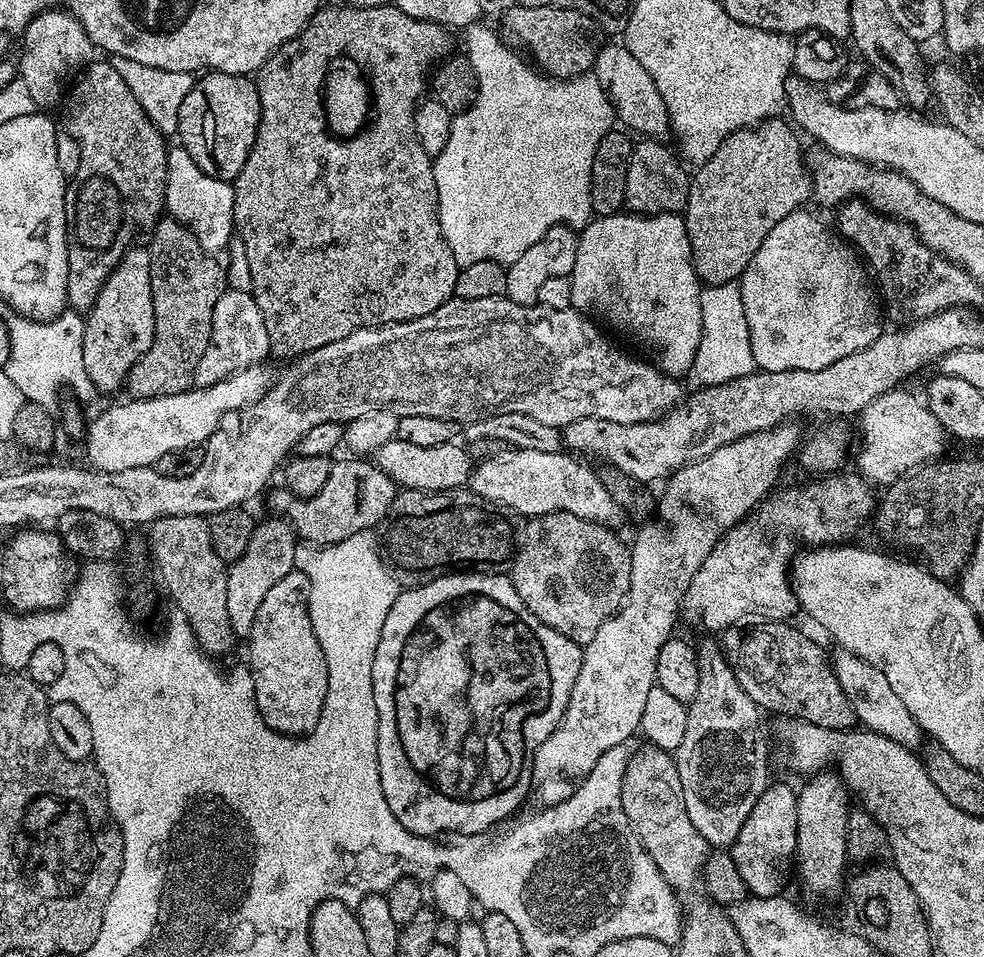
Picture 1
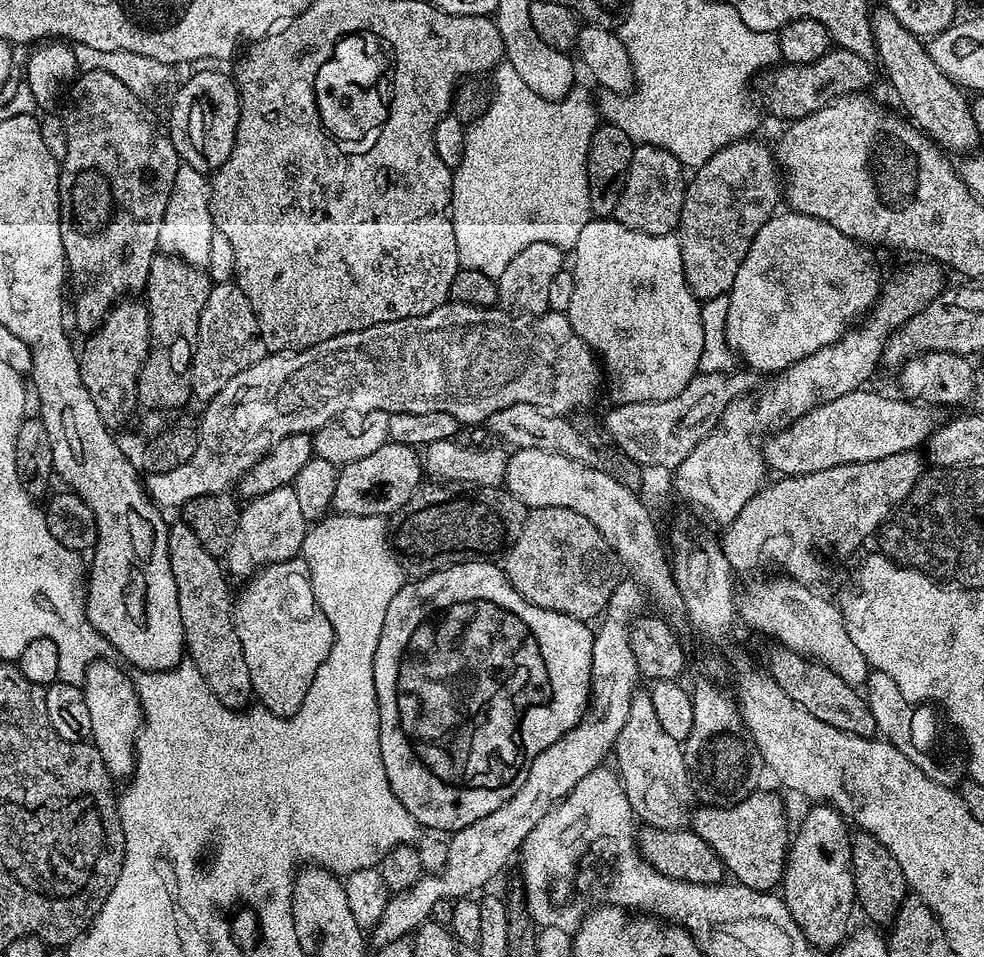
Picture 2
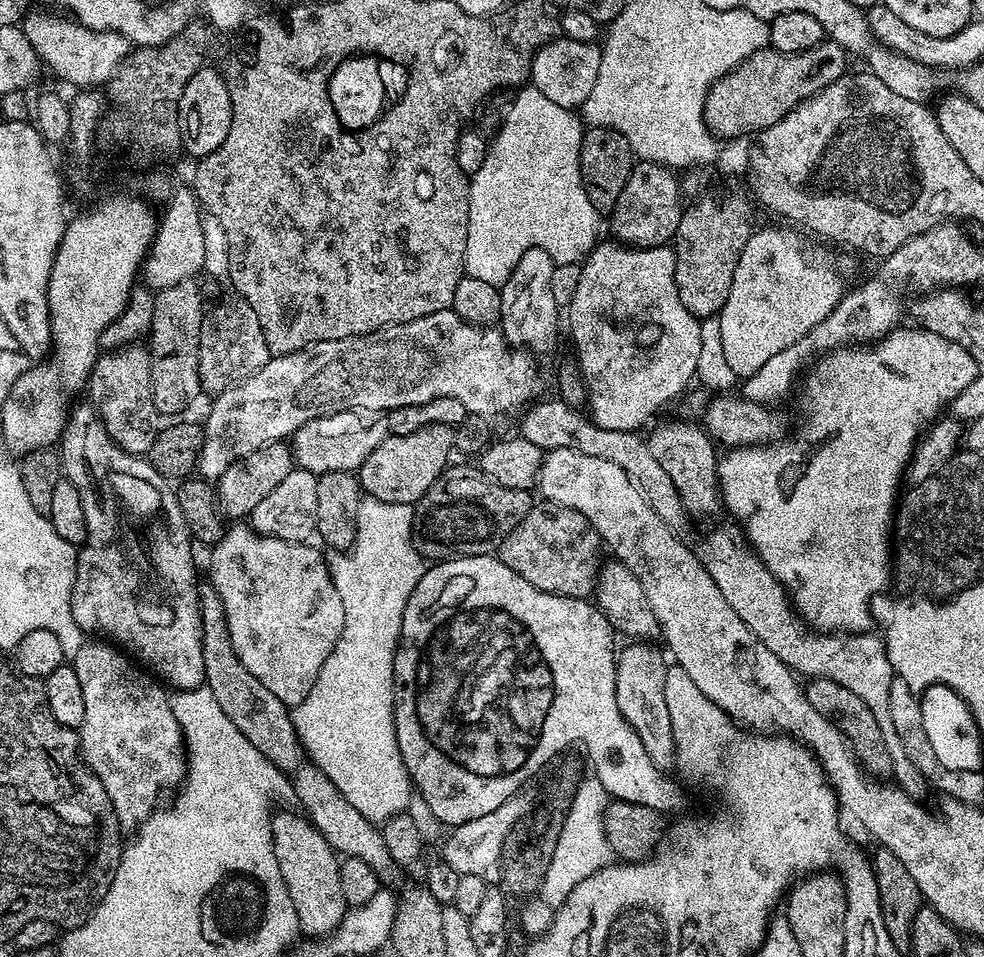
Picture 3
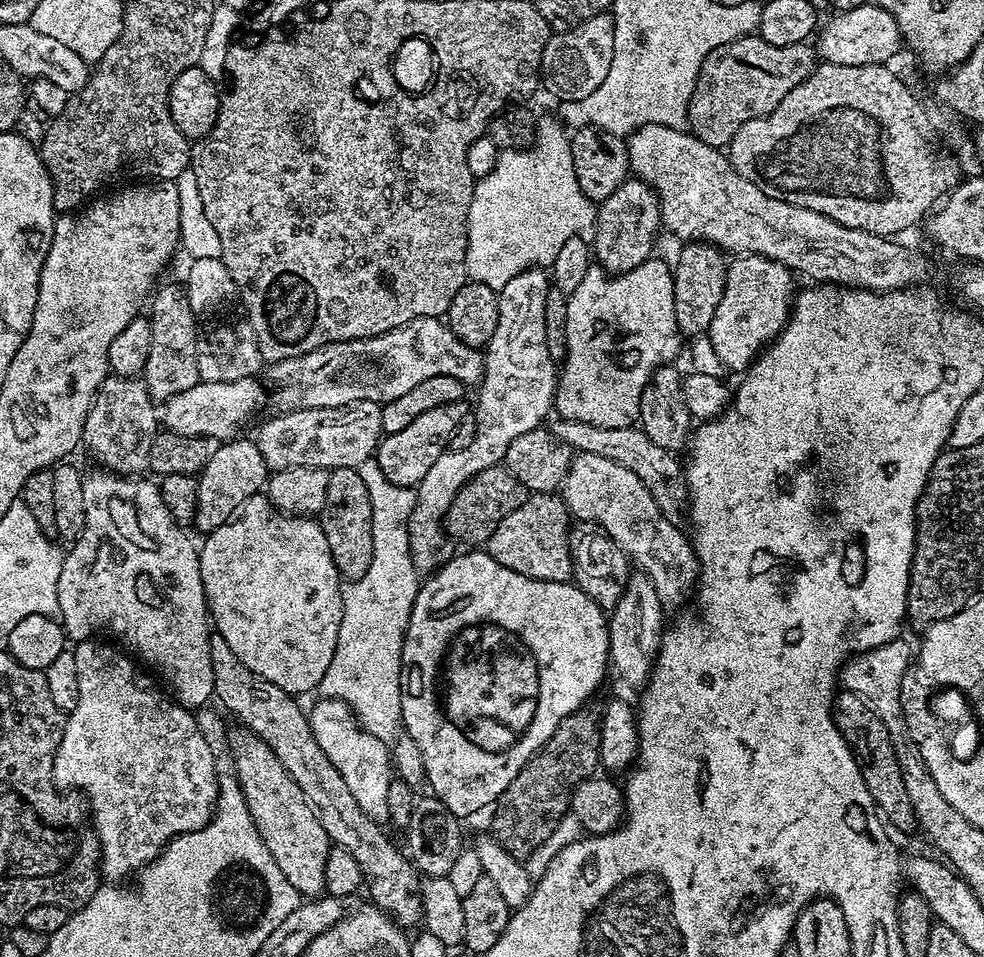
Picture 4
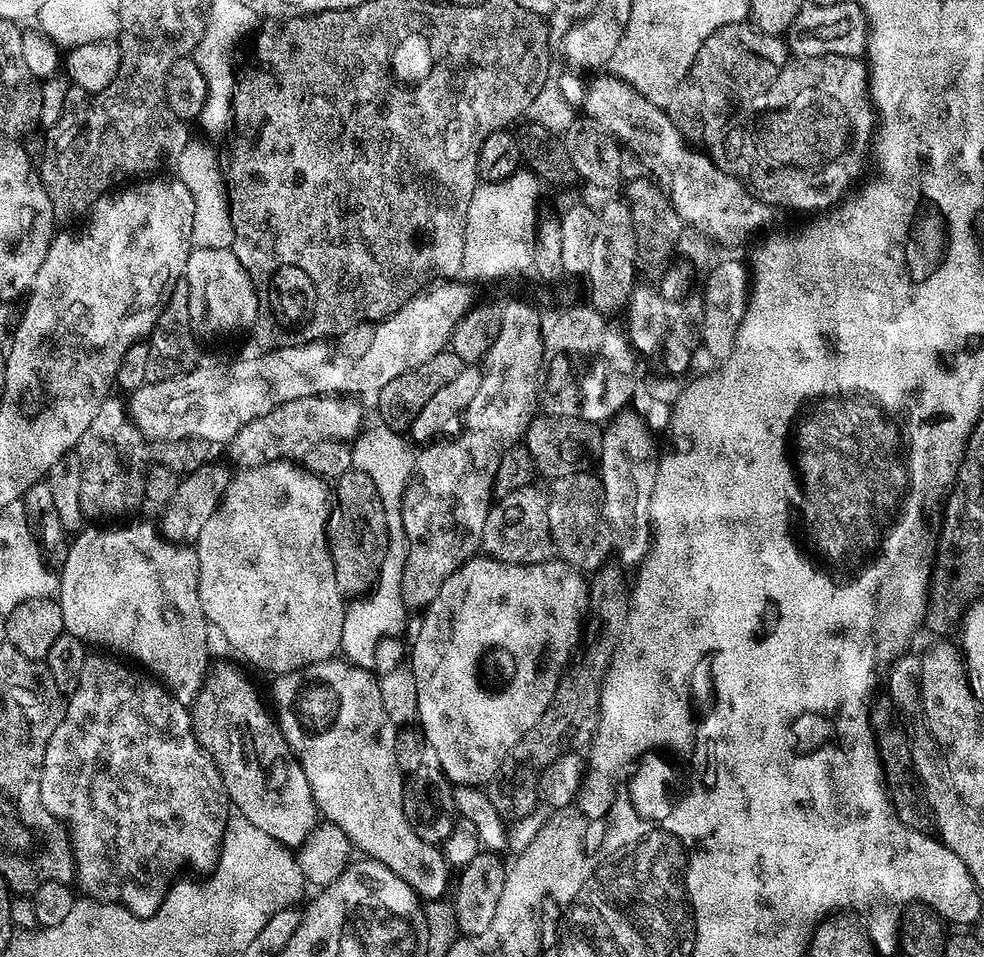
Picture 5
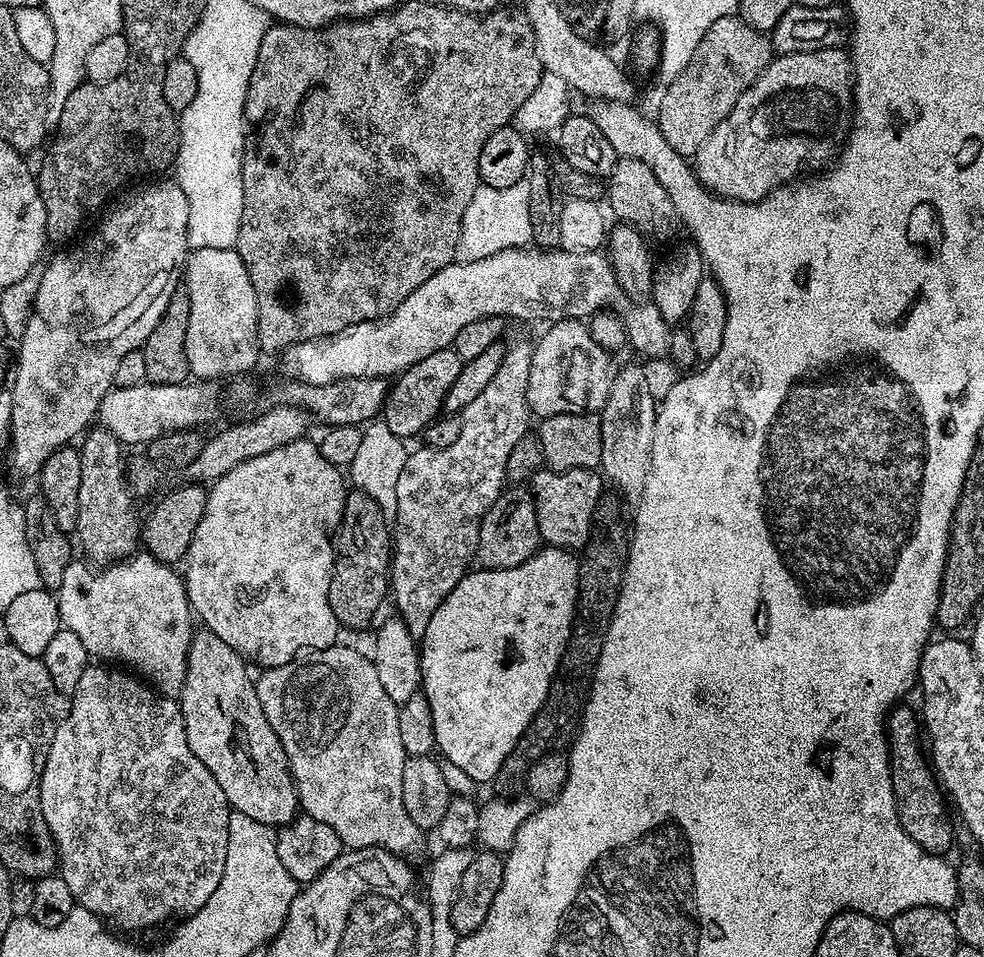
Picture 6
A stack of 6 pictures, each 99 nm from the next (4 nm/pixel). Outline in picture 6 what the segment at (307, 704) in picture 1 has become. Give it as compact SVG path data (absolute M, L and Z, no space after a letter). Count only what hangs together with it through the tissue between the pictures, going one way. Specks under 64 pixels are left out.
M301 438L290 442L289 444L283 444L278 446L276 450L270 450L266 454L258 454L258 458L250 458L246 462L242 462L242 466L234 466L234 470L230 470L230 474L226 474L221 480L215 481L208 488L208 501L206 502L206 510L202 514L202 522L198 522L198 530L194 530L194 538L190 542L188 547L188 554L186 557L186 565L188 569L183 569L182 575L184 578L184 585L188 591L188 602L192 605L192 611L198 617L205 629L214 634L218 634L218 638L222 638L222 642L226 642L226 646L230 646L239 656L244 657L245 661L251 662L253 665L260 664L261 669L273 668L274 666L282 666L286 662L295 660L301 654L307 653L311 649L320 649L330 647L337 643L336 631L338 631L338 625L334 618L334 610L330 606L330 582L332 581L332 568L336 565L336 553L334 551L334 533L340 526L340 519L344 513L344 497L346 495L346 487L344 488L344 480L340 477L341 469L337 465L326 462L326 458L322 458L320 453L319 443L315 439L308 440L309 438Z

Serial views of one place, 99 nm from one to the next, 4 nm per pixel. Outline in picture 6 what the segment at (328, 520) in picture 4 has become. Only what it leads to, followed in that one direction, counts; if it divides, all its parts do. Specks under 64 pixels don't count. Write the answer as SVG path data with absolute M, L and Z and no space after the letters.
M352 490L344 497L344 513L340 526L334 533L334 551L336 565L332 568L330 582L330 606L334 610L337 625L348 628L364 628L376 616L380 603L386 600L390 592L390 569L394 551L394 536L390 531L389 517L382 514L378 502L362 490Z

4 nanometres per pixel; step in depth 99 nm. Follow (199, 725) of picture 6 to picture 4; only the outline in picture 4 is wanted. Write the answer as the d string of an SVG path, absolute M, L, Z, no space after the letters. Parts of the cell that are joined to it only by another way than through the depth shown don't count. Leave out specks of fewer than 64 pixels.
M243 726L228 736L228 748L232 751L232 768L236 781L240 783L240 795L246 798L250 818L254 818L255 835L266 842L266 850L274 854L278 870L286 874L286 882L294 886L304 898L319 898L325 895L326 864L330 841L316 812L306 802L306 794L298 790L298 782L290 778L286 766L278 762L274 750Z

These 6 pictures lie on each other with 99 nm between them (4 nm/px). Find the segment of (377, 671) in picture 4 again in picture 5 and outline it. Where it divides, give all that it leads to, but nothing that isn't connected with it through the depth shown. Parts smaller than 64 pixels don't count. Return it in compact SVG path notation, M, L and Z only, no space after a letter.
M383 422L369 425L351 441L352 466L370 476L374 486L378 486L378 494L382 498L382 506L386 514L388 527L388 549L382 562L382 570L378 574L376 584L371 592L353 599L347 605L342 622L342 642L340 652L343 659L360 668L371 669L375 658L375 648L384 637L399 637L404 623L410 616L409 609L404 607L402 598L402 574L408 553L408 545L404 542L402 526L402 498L408 489L408 481L414 471L411 459L407 460L408 450L399 431L384 425Z

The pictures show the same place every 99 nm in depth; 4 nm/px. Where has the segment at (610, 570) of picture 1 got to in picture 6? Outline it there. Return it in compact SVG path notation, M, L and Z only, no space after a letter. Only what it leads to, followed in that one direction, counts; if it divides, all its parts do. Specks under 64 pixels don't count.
M512 486L501 492L490 510L480 520L476 560L485 568L513 568L539 552L542 547L540 527L531 491Z

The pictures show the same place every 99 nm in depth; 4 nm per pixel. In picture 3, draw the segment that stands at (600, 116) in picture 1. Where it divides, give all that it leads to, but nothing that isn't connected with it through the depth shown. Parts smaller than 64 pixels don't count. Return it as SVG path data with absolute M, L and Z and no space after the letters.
M533 86L521 87L513 96L516 97L513 98L496 137L491 137L482 166L478 166L468 186L464 275L497 286L510 278L514 266L518 266L518 258L522 258L526 250L546 250L555 265L580 264L601 239L601 213L590 206L590 198L586 198L580 177L580 147L586 131L581 117L573 110L563 109L557 103L550 102Z

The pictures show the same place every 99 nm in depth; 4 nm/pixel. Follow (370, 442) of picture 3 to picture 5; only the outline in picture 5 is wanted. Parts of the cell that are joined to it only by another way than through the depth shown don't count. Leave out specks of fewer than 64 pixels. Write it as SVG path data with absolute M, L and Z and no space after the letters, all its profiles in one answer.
M330 395L285 402L270 410L270 414L262 414L262 418L246 422L246 426L242 426L242 430L238 430L238 434L234 434L234 438L228 441L227 459L233 465L240 464L241 469L256 468L260 464L269 464L275 460L299 461L310 450L314 450L314 446L327 440L351 442L360 435L366 424L363 410L352 400L355 399Z

